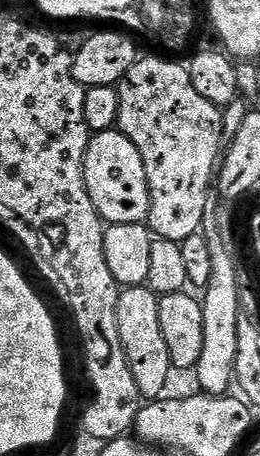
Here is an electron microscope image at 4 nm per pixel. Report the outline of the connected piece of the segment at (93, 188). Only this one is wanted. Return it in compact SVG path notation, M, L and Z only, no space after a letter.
M116 128L91 137L84 156L84 184L103 223L115 226L146 222L150 211L148 172L144 172L144 160L140 160L136 144Z

